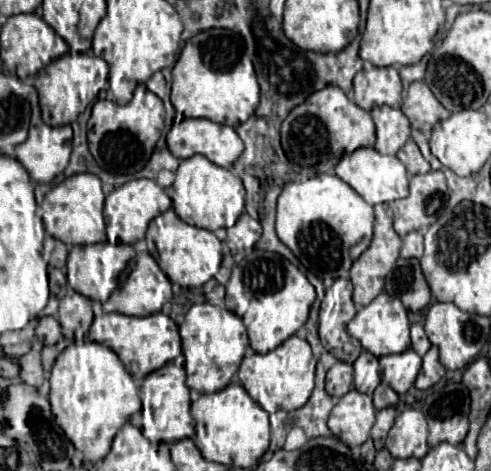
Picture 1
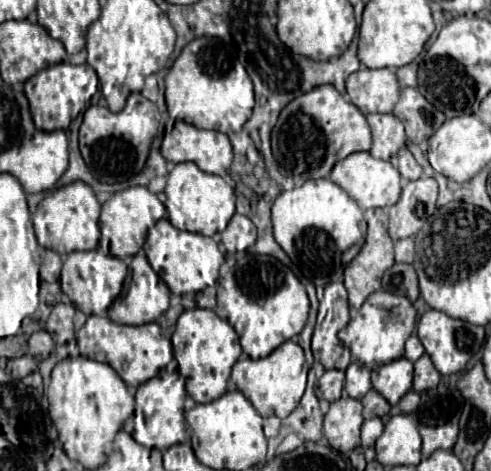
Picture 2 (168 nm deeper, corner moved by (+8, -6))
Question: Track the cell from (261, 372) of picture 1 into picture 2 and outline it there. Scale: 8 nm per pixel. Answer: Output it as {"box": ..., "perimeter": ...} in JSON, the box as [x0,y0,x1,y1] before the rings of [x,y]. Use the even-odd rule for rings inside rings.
{"box":[230,341,309,419],"perimeter":[[[286,341],[264,359],[240,359],[232,367],[230,381],[236,385],[238,391],[242,391],[252,401],[252,405],[256,407],[256,411],[262,417],[276,415],[276,417],[284,419],[296,409],[296,405],[302,399],[309,368],[309,365],[304,361],[302,347],[294,341]]]}

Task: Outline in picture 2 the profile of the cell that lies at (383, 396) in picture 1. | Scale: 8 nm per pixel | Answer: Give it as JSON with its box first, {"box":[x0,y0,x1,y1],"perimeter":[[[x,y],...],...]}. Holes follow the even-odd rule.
{"box":[362,389,390,419],"perimeter":[[[370,389],[364,399],[362,399],[362,405],[364,405],[364,419],[372,419],[372,417],[384,417],[388,415],[390,411],[390,403],[374,389]]]}

